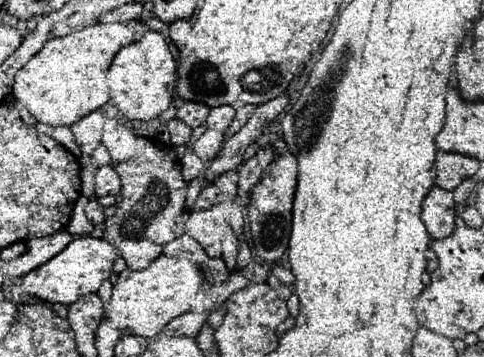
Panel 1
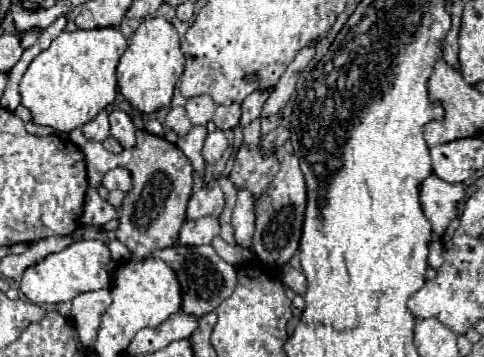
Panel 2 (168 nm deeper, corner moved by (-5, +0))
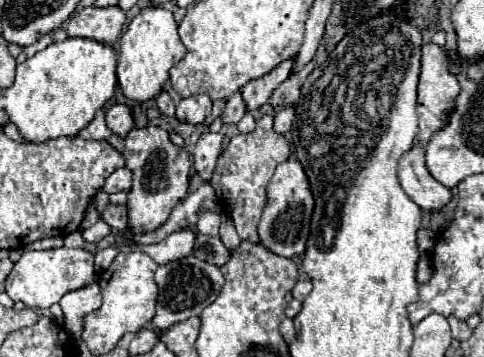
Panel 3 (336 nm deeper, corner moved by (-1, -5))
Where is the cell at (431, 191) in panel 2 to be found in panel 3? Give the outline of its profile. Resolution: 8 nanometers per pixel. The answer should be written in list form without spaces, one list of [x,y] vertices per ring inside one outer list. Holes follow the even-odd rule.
[[[416,142],[408,152],[402,154],[398,162],[398,180],[404,192],[422,208],[422,210],[440,210],[450,202],[450,190],[432,178],[424,162],[424,148]]]

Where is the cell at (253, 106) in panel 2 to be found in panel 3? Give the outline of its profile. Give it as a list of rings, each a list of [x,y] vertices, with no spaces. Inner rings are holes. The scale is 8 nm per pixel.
[[[294,56],[280,62],[280,66],[276,66],[268,74],[248,82],[242,88],[242,98],[244,98],[246,106],[248,106],[248,110],[254,110],[254,108],[260,108],[262,104],[266,104],[272,90],[276,90],[276,86],[280,86],[280,82],[284,82],[284,78],[288,78],[292,68],[294,68]]]

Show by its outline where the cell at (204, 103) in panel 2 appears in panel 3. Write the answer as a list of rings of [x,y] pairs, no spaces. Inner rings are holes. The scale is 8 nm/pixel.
[[[196,94],[180,100],[180,104],[176,106],[176,118],[188,124],[202,124],[210,114],[210,110],[212,100],[208,98],[208,94]]]

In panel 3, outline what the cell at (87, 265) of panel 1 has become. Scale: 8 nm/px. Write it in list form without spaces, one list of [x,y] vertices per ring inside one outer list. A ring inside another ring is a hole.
[[[52,248],[42,252],[24,252],[22,258],[14,264],[8,278],[4,280],[4,292],[14,302],[24,302],[28,308],[50,308],[52,304],[60,302],[60,298],[68,290],[78,290],[88,282],[96,280],[94,270],[94,256],[84,248]]]

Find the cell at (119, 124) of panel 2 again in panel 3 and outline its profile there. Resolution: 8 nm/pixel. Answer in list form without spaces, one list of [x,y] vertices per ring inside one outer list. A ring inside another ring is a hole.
[[[114,104],[114,106],[110,106],[108,112],[106,112],[106,124],[108,124],[108,128],[114,134],[126,138],[126,134],[134,128],[132,110],[126,104]]]

